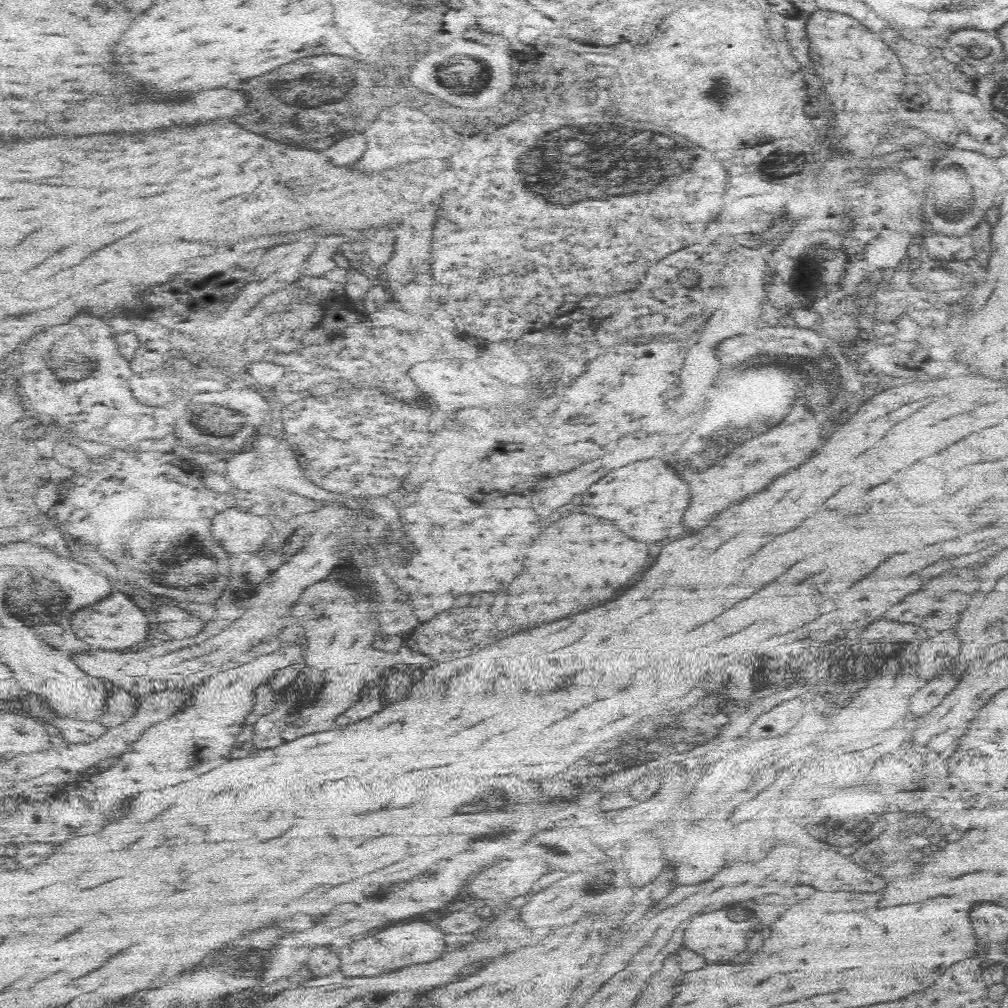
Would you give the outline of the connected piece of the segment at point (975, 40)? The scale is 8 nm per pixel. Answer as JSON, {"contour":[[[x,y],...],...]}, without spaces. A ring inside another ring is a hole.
{"contour":[[[958,30],[948,36],[948,44],[960,58],[960,63],[978,68],[978,74],[990,70],[1004,52],[1002,44],[994,36],[980,30]]]}

